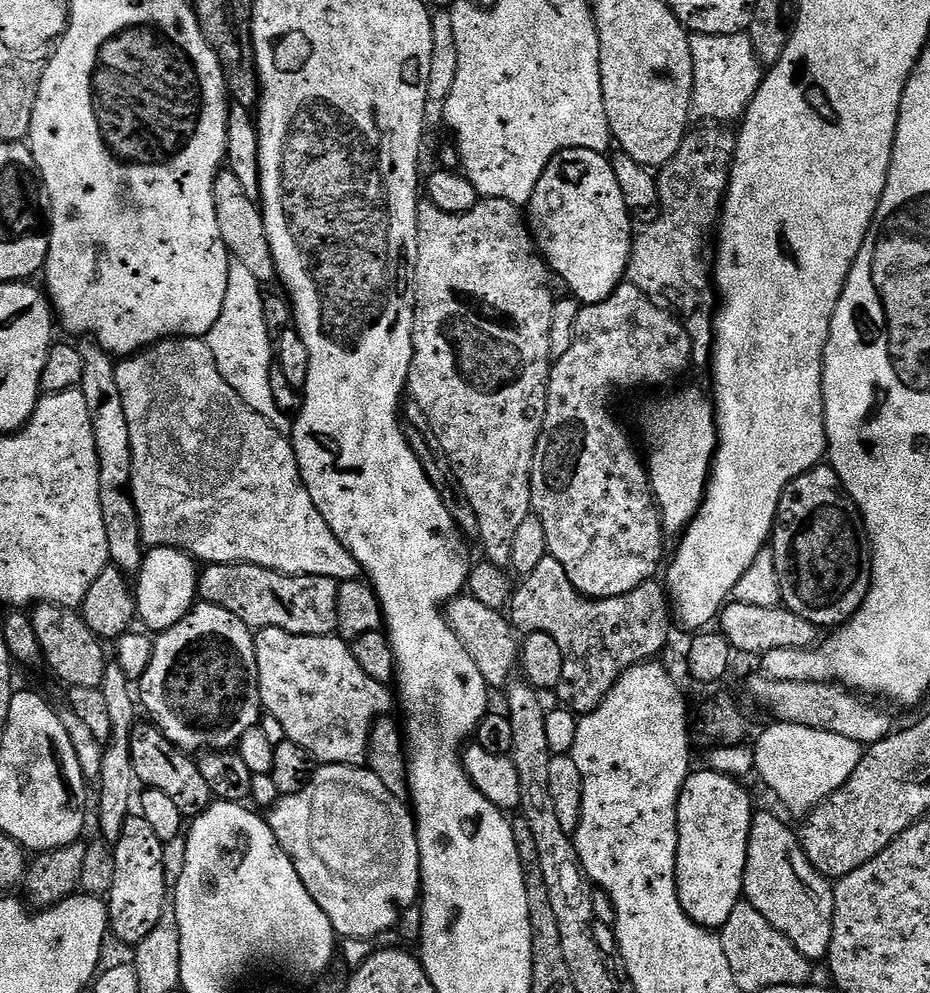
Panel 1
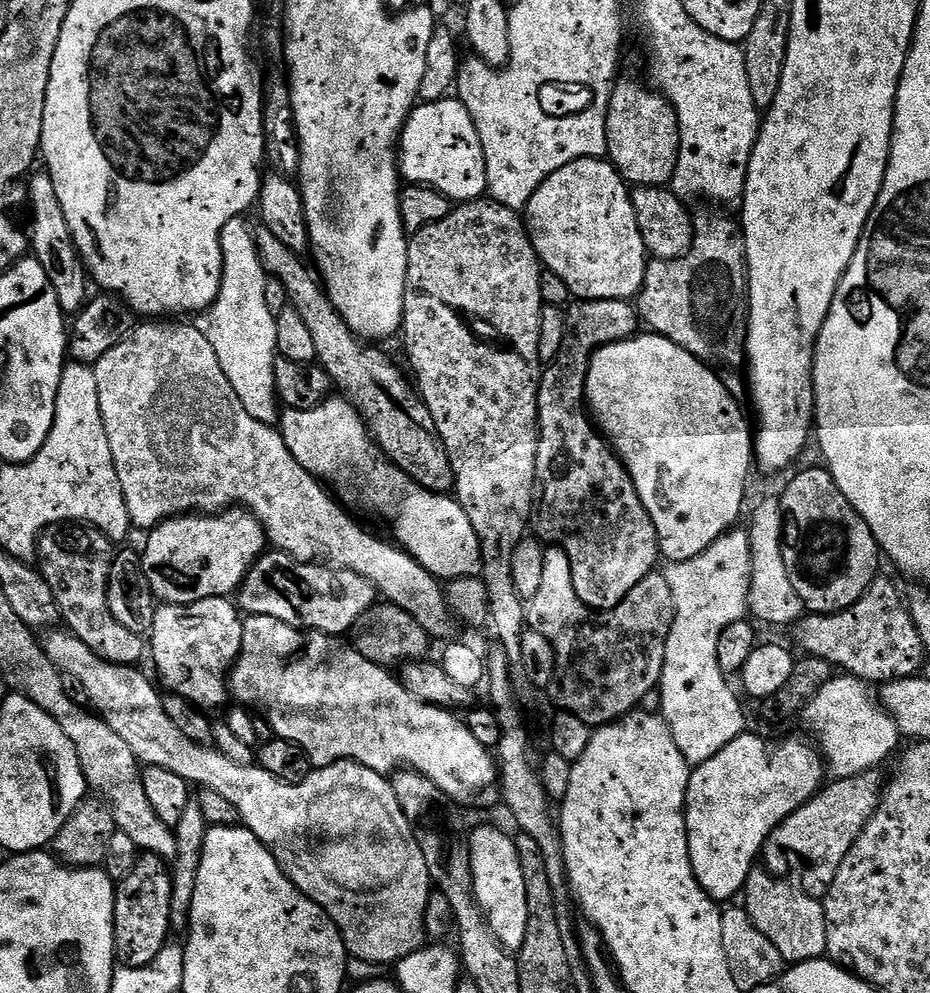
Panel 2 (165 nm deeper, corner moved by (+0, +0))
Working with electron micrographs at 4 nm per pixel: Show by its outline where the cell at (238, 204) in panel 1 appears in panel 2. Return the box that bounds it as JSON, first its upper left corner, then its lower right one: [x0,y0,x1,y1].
[252,226,454,493]

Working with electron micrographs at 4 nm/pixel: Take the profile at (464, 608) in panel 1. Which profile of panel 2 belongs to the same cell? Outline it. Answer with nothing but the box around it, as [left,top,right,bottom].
[94,322,454,637]

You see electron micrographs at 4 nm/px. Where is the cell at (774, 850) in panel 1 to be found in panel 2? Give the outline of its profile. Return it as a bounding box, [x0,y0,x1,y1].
[742,867,827,964]

